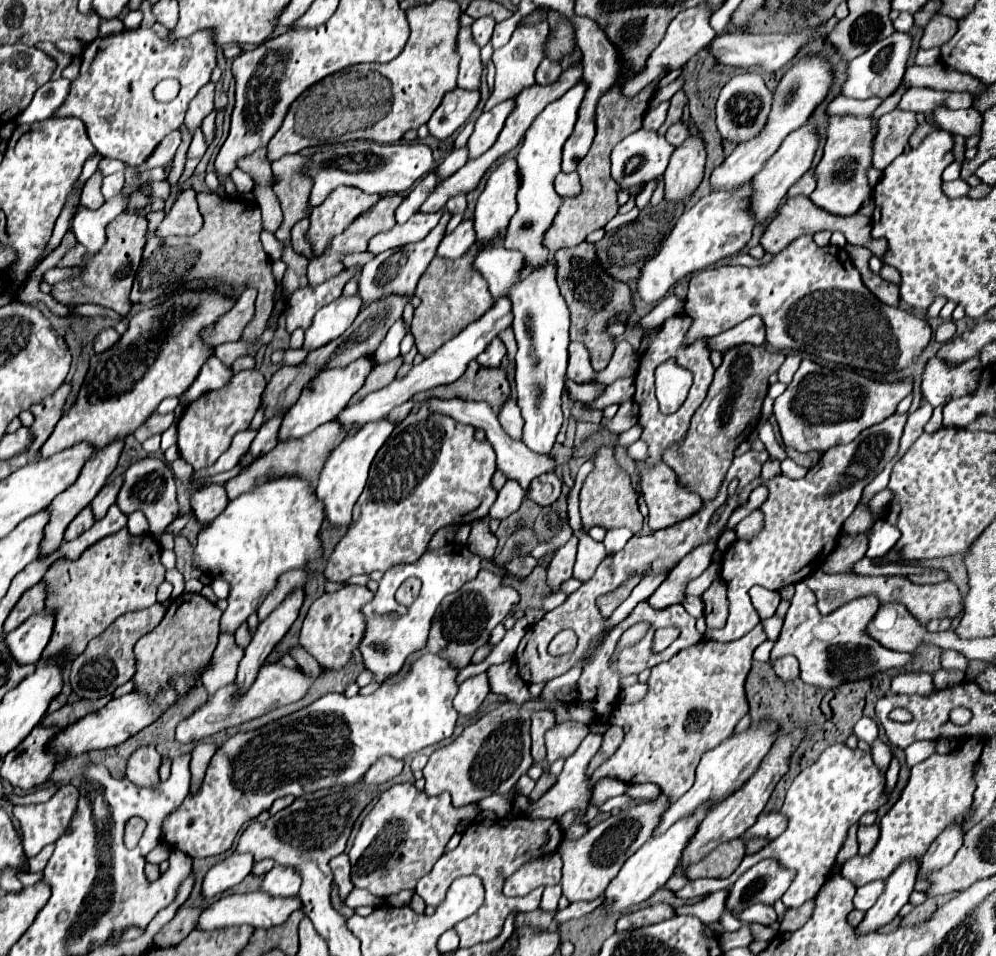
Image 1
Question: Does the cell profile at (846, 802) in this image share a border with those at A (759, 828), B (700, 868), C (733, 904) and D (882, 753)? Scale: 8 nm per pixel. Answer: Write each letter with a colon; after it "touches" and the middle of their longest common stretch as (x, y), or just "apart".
A: touches (786, 825)
B: touches (720, 878)
C: touches (778, 863)
D: touches (874, 763)

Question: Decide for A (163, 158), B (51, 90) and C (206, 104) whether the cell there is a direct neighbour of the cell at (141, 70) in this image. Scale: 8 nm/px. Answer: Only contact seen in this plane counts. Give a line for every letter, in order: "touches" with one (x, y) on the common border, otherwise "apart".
A: touches (164, 137)
B: touches (63, 99)
C: touches (191, 100)

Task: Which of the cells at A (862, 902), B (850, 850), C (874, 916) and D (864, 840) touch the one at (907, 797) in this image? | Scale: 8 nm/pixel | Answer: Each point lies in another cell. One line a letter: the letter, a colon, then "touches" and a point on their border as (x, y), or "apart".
A: touches (870, 882)
B: touches (849, 858)
C: touches (899, 864)
D: touches (875, 843)

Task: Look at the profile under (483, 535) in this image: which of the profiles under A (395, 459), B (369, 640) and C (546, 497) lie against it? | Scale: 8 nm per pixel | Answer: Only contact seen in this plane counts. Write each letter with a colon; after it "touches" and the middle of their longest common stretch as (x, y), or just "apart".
A: touches (479, 519)
B: touches (473, 551)
C: apart

